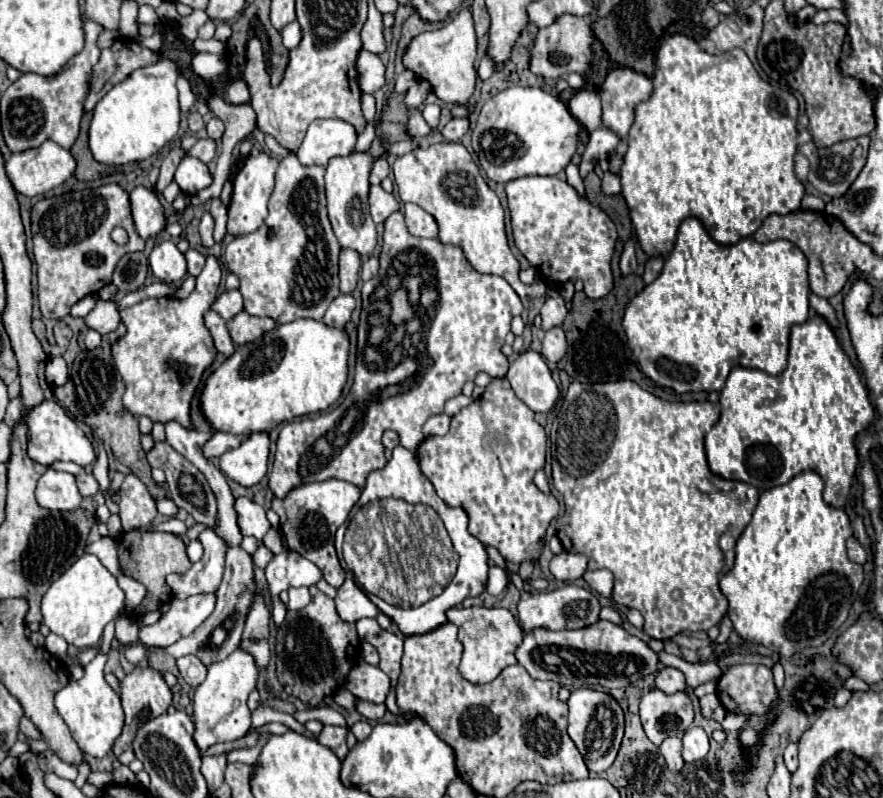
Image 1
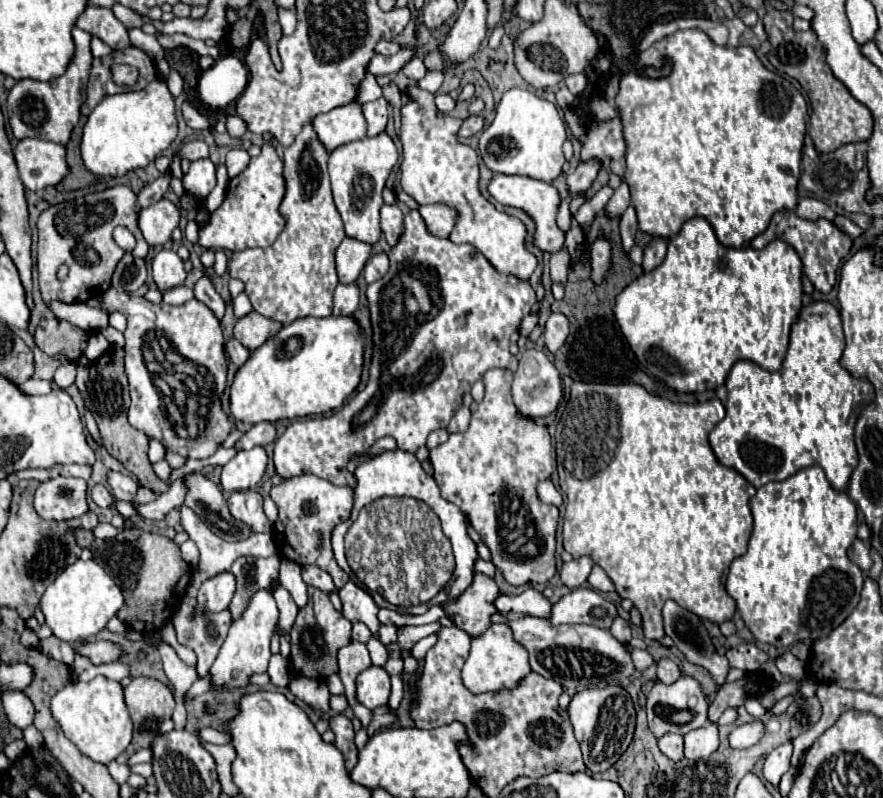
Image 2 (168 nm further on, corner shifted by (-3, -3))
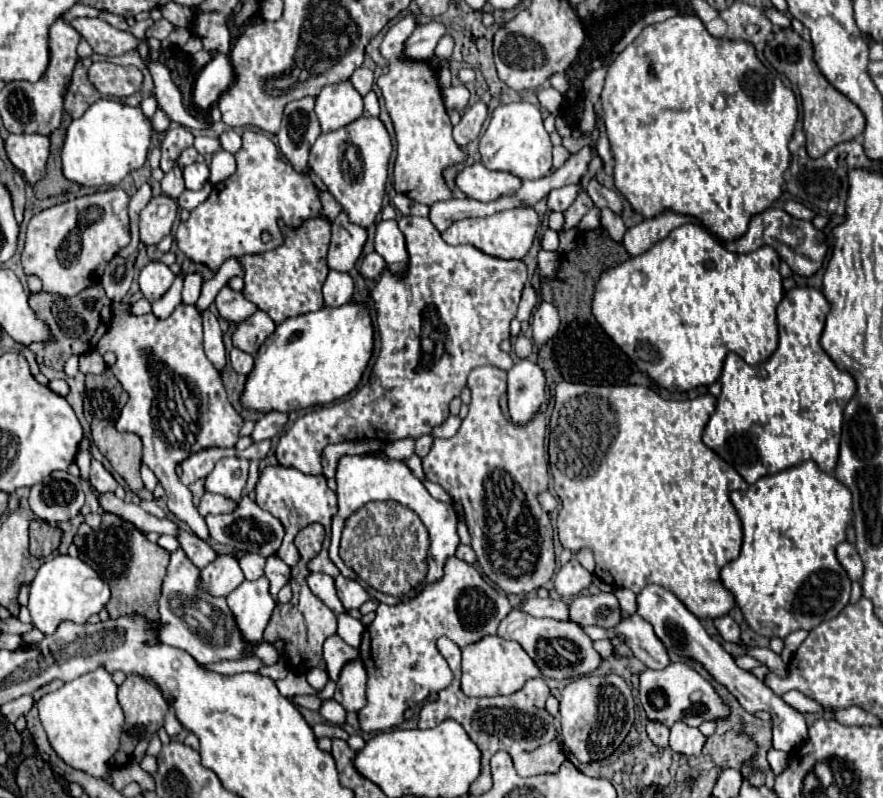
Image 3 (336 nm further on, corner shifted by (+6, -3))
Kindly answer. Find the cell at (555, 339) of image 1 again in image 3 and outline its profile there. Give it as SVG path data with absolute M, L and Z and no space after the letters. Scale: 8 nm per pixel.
M542 301L534 313L532 313L532 331L534 331L534 341L536 345L544 345L548 339L552 339L558 331L558 325L560 325L560 319L558 319L558 311L552 303L546 303Z

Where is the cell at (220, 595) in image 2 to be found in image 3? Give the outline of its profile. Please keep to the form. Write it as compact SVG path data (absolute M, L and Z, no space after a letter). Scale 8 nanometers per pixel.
M218 555L202 569L202 587L214 597L228 597L242 581L244 573L234 555Z

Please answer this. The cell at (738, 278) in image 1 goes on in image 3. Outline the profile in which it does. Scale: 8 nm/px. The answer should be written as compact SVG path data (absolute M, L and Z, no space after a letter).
M686 223L686 225L680 225L674 231L670 231L670 235L666 239L652 245L646 253L630 257L616 267L608 267L596 281L594 295L592 295L592 313L594 313L596 321L600 323L600 327L606 331L606 335L636 363L636 367L640 371L644 371L656 383L666 387L670 393L674 393L674 387L678 391L690 391L690 389L700 387L700 385L712 385L720 377L722 361L724 361L726 353L730 353L730 351L740 353L740 357L750 365L758 365L758 363L766 361L776 351L776 347L778 347L776 305L782 301L782 277L778 273L778 263L780 263L780 257L772 247L760 247L752 253L738 255L738 253L732 253L732 251L724 249L722 243L718 243L704 227L694 225L694 223Z

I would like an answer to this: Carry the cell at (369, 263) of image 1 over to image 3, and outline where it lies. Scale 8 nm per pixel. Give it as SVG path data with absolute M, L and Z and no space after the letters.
M374 251L374 253L370 253L370 255L366 255L364 259L362 259L362 265L360 265L360 273L362 273L362 277L366 277L366 279L376 279L382 271L384 271L384 259Z

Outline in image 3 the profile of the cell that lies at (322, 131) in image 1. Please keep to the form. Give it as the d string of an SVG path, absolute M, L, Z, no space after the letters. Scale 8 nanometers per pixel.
M350 79L324 87L316 99L316 115L324 133L352 123L362 115L362 111L362 95L356 91Z

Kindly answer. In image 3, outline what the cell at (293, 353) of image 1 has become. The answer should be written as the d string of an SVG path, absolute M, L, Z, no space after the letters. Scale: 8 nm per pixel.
M352 301L342 307L324 305L318 311L290 317L276 325L276 331L256 353L256 363L246 379L242 403L252 411L290 413L342 399L360 383L372 357L372 347L374 327L370 311L364 305Z

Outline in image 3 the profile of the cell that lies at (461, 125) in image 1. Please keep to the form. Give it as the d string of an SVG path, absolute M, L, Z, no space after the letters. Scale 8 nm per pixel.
M476 101L464 115L462 121L454 127L454 141L460 147L466 147L468 143L476 141L482 129L482 123L488 115L488 105L484 101Z

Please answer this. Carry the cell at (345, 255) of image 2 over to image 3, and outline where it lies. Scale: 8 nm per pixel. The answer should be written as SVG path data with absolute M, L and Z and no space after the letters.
M346 211L332 221L332 243L328 251L328 267L334 271L350 271L366 243L366 229L350 223Z

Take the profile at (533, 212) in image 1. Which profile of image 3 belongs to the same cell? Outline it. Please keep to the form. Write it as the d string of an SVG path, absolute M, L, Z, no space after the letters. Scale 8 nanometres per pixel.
M482 163L466 165L458 175L456 181L458 189L478 201L494 201L502 195L512 195L520 187L520 179L506 171L490 171Z

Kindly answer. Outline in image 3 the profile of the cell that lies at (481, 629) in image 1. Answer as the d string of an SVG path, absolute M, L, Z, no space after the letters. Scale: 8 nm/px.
M498 635L484 637L478 643L464 647L462 655L462 691L468 697L494 697L494 695L512 695L524 687L526 681L542 677L536 663L526 655L526 651L508 639Z

